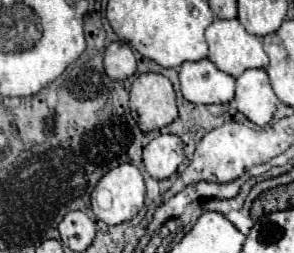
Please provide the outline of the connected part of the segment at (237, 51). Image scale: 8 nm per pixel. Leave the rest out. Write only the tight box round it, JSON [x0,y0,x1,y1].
[207,20,267,78]

